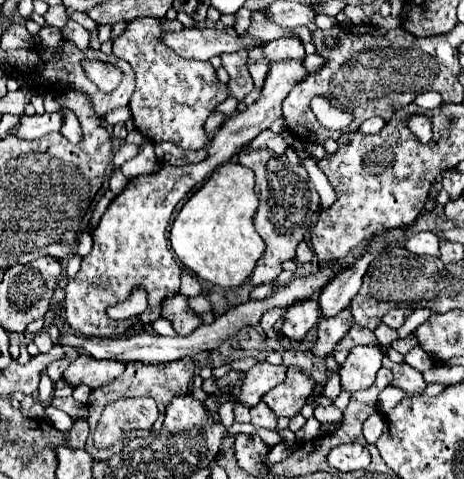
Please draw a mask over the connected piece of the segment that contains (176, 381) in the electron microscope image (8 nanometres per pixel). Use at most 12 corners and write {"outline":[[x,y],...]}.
{"outline":[[191,359],[145,365],[91,391],[89,427],[107,403],[153,397],[165,415],[171,399],[189,395]]}

